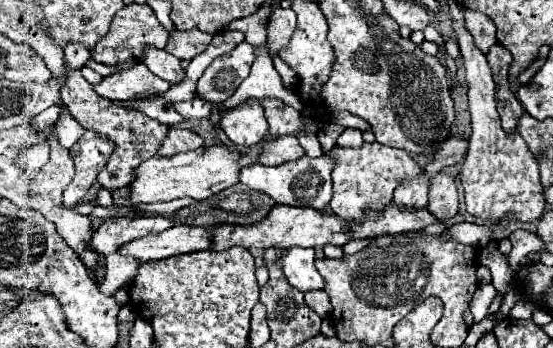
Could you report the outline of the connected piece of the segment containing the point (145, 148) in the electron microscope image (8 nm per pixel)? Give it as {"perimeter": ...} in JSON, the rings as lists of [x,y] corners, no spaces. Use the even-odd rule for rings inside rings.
{"perimeter":[[[70,71],[70,75],[66,77],[66,91],[62,91],[62,101],[70,107],[70,115],[84,129],[96,131],[116,145],[108,163],[98,173],[98,183],[110,191],[130,183],[130,171],[134,171],[134,167],[138,167],[138,163],[156,155],[156,151],[168,131],[168,125],[162,125],[134,109],[124,109],[124,107],[116,105],[114,101],[100,97],[94,91],[94,87],[82,77],[80,71]]]}

